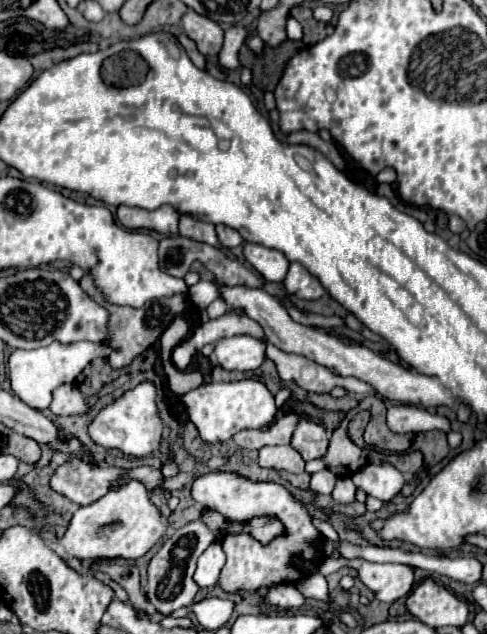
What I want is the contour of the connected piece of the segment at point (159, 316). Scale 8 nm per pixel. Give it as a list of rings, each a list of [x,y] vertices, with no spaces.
[[[84,274],[84,278],[80,280],[80,286],[82,290],[92,298],[96,300],[98,304],[102,304],[106,310],[108,310],[108,338],[106,338],[106,346],[110,346],[114,352],[108,356],[112,368],[122,368],[122,366],[128,366],[140,352],[144,352],[146,348],[150,348],[154,344],[154,340],[166,330],[166,326],[180,314],[186,312],[188,308],[188,298],[184,294],[176,294],[172,298],[160,298],[160,300],[152,300],[152,302],[146,302],[142,308],[128,308],[128,306],[116,306],[116,304],[108,304],[106,300],[102,300],[100,292],[96,290],[94,282],[92,282],[92,276],[90,274]]]

